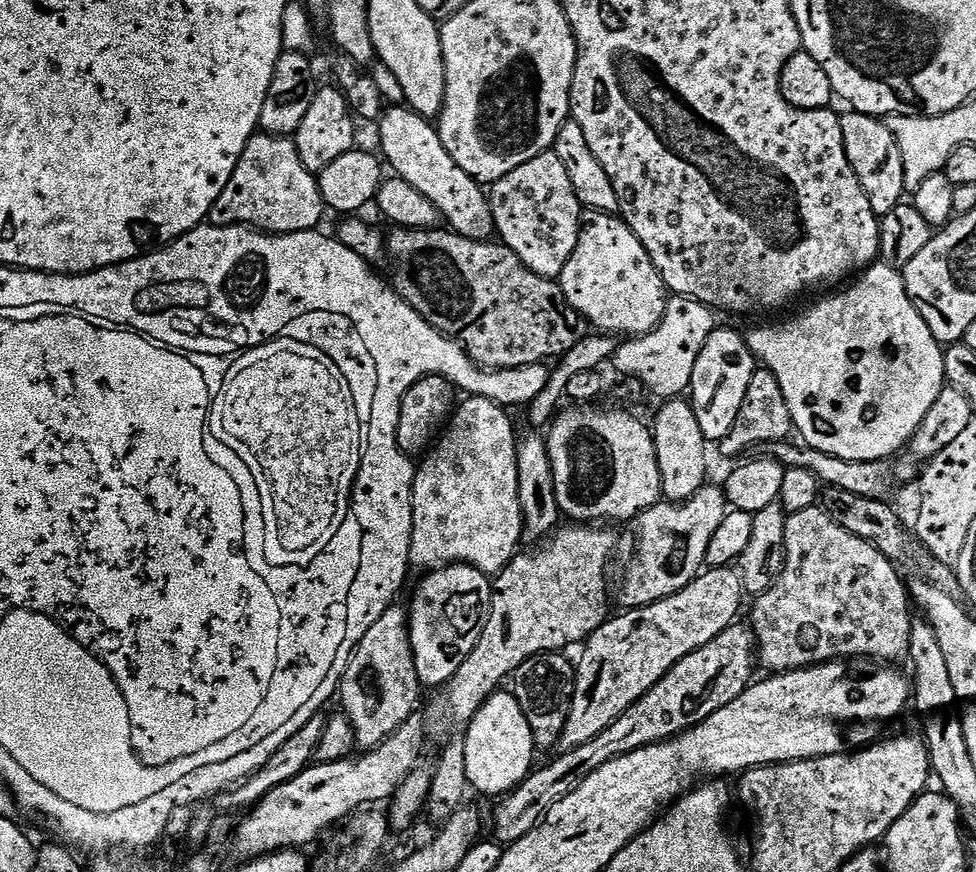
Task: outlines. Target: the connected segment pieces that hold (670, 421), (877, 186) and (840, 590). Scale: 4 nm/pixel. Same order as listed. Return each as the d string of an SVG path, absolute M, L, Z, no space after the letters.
M677 398L661 403L656 424L651 425L652 441L656 447L660 491L668 502L689 500L700 488L705 487L708 476L708 460L704 457L706 429L701 417L687 404L687 399Z
M851 110L845 111L845 113L840 116L840 125L846 146L846 158L866 194L866 198L870 198L870 206L874 210L874 214L878 217L890 214L906 196L902 150L898 150L898 142L883 119Z
M817 506L791 513L786 522L786 534L784 535L784 568L780 572L780 577L776 579L776 583L767 592L759 593L755 597L756 605L752 608L750 627L756 636L759 667L761 664L766 670L765 673L779 674L793 672L799 668L812 668L816 664L848 662L851 661L851 656L869 656L872 660L880 660L876 662L896 662L892 660L900 659L903 661L910 650L910 630L914 623L914 615L912 616L913 609L910 607L909 589L900 581L899 574L901 575L897 565L887 560L870 542L850 534L850 530L842 530L842 526L838 526L838 522L834 522L823 507Z

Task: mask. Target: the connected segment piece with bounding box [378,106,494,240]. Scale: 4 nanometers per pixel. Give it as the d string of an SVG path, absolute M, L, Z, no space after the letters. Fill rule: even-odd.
M392 106L378 121L380 148L387 167L410 186L426 194L441 214L443 223L459 236L471 240L488 240L493 235L492 206L485 189L477 184L442 146L442 138L427 119L407 106ZM384 151L384 152L383 152ZM388 159L388 160L387 160ZM389 164L389 165L388 165Z

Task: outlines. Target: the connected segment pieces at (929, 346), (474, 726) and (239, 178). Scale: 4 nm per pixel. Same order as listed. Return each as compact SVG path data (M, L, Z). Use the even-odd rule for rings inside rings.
M877 262L863 269L856 279L851 281L853 284L845 292L840 292L837 296L828 296L825 300L818 301L813 308L808 308L805 312L782 321L781 324L768 324L765 328L756 328L752 333L747 333L746 339L757 361L763 367L768 368L774 374L774 378L778 378L778 386L782 386L782 394L786 398L786 406L792 415L795 431L798 436L800 432L801 438L804 439L801 441L807 447L822 450L826 454L834 454L843 460L886 460L895 457L895 452L903 444L905 447L911 441L922 418L926 418L930 406L934 406L938 394L946 387L945 349L934 338L930 326L926 326L922 314L918 314L918 310L912 305L912 299L906 294L903 275L893 265Z
M497 690L480 707L478 714L466 726L462 742L465 756L465 772L469 785L484 796L503 797L518 787L533 771L532 755L538 752L530 734L530 724L522 714L522 708L507 690Z
M257 134L250 138L246 150L242 150L238 158L238 166L234 174L230 174L230 182L226 182L226 190L218 194L218 202L214 202L207 223L217 224L219 228L242 224L258 232L283 234L285 232L311 232L319 229L320 219L324 215L326 215L326 209L320 193L320 181L313 172L306 170L306 166L302 166L302 158L298 158L295 139L287 136Z

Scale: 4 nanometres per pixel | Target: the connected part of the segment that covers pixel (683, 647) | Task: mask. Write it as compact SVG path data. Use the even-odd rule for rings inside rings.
M735 567L708 568L701 571L682 590L672 596L655 600L644 608L630 608L621 611L621 616L613 615L604 621L598 630L584 641L580 661L575 661L576 681L572 684L572 700L568 703L566 726L560 735L559 747L567 750L590 742L623 712L634 705L649 692L660 679L686 654L706 646L706 642L714 642L718 634L722 634L732 624L737 623L740 603L746 599L744 581Z

